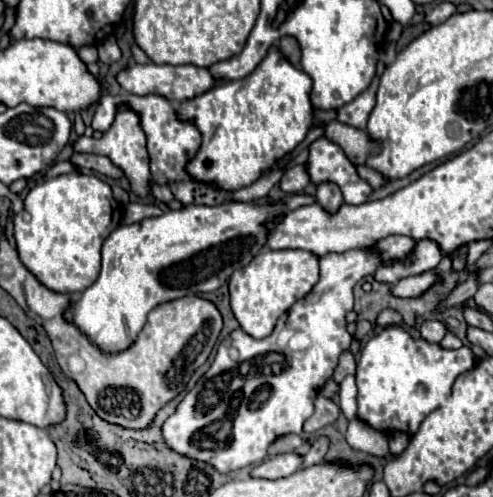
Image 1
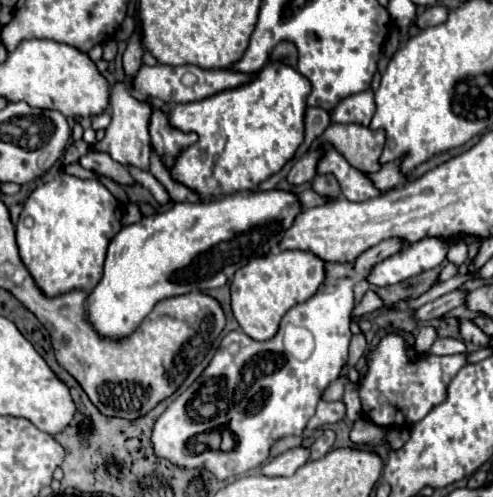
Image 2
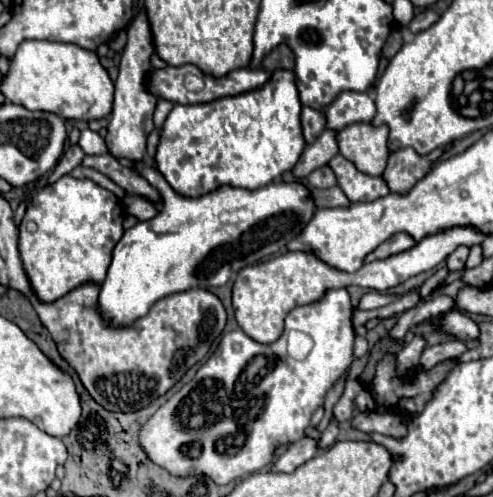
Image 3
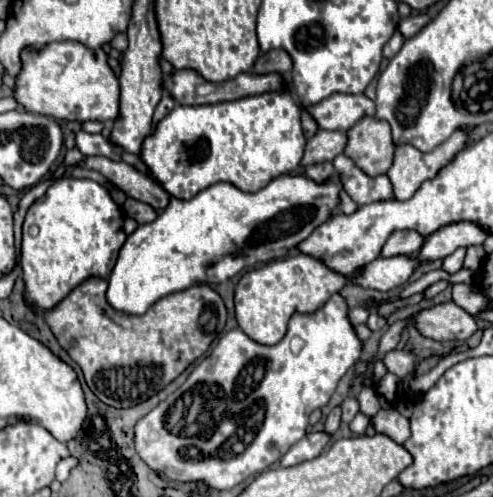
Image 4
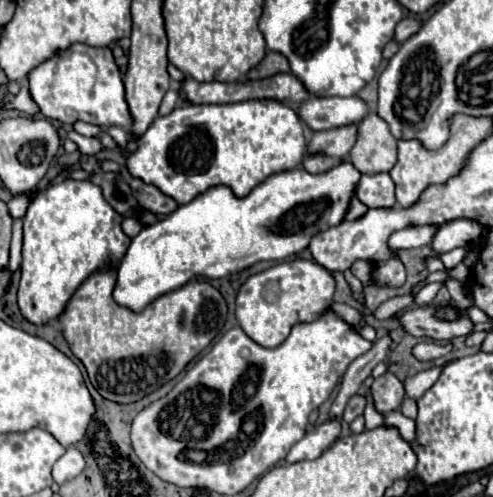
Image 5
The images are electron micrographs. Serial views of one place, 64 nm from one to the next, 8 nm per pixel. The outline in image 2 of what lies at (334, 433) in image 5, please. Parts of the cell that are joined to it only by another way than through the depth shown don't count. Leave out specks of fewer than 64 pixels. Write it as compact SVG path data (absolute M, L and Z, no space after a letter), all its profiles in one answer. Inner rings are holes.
M296 446L272 460L268 460L262 466L262 474L266 476L292 476L302 464L306 464L310 458L310 448Z

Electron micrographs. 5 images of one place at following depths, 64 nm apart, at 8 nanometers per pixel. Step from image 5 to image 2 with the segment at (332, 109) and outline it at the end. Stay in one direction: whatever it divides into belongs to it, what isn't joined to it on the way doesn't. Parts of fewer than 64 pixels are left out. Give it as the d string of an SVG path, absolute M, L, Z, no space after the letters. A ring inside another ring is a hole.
M366 90L366 92L352 94L352 96L346 96L344 100L340 100L340 104L336 104L332 108L330 120L334 124L356 122L356 124L368 126L372 116L374 116L374 112L376 112L374 94L372 94L372 90Z

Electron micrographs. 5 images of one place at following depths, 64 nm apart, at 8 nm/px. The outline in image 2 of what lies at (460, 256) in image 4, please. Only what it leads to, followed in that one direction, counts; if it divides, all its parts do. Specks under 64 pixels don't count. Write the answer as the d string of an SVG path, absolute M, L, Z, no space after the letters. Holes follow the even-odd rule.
M456 244L456 246L452 246L450 252L448 252L448 260L450 260L452 264L456 264L456 266L464 264L464 262L466 262L466 256L468 256L466 244Z

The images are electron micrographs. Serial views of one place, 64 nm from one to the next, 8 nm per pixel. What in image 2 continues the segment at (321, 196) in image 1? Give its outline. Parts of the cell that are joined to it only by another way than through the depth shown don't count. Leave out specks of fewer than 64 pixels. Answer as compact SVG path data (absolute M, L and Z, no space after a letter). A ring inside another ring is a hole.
M316 174L312 178L312 188L322 194L322 196L328 196L328 198L336 198L340 194L340 186L338 186L338 180L332 176L332 174Z

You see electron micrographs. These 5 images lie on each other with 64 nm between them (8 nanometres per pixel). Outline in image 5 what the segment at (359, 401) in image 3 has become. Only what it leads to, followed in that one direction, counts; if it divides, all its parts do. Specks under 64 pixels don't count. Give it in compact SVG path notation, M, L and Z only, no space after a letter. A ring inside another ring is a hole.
M370 391L365 394L365 398L367 401L363 414L365 419L365 428L367 430L372 430L380 426L383 423L384 418L380 413L376 412Z

